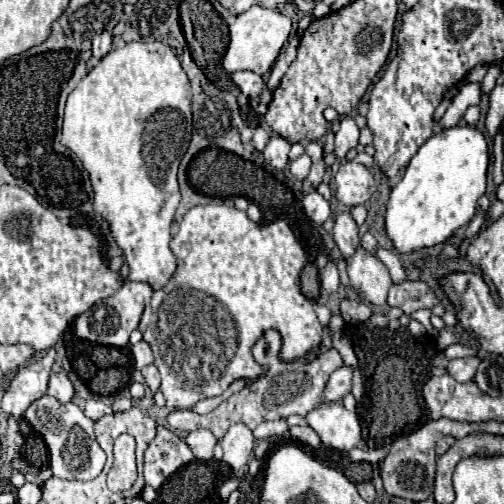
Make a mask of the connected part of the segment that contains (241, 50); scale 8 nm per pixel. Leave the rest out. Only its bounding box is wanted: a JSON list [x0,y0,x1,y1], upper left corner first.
[222,6,290,76]

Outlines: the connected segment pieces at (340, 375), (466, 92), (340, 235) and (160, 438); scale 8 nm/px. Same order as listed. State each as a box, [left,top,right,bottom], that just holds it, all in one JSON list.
[[324,366,352,402],[442,84,480,128],[332,212,360,258],[144,426,194,488]]

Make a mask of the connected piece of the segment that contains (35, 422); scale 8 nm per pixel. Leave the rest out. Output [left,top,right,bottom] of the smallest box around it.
[26,396,106,480]

